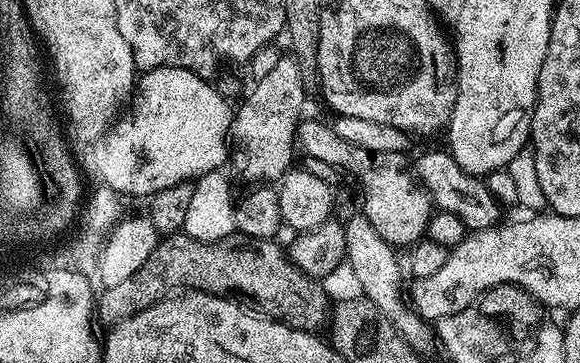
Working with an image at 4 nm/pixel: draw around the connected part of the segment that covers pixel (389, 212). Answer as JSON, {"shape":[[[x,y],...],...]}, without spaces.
{"shape":[[[309,119],[299,124],[297,140],[303,154],[327,159],[339,157],[336,161],[338,169],[358,176],[358,185],[362,188],[361,212],[366,214],[368,223],[376,227],[380,239],[395,247],[401,245],[410,247],[423,240],[432,216],[432,200],[429,190],[412,172],[411,162],[410,165],[406,162],[405,152],[369,153],[340,139],[334,129],[327,124],[317,125]]]}

